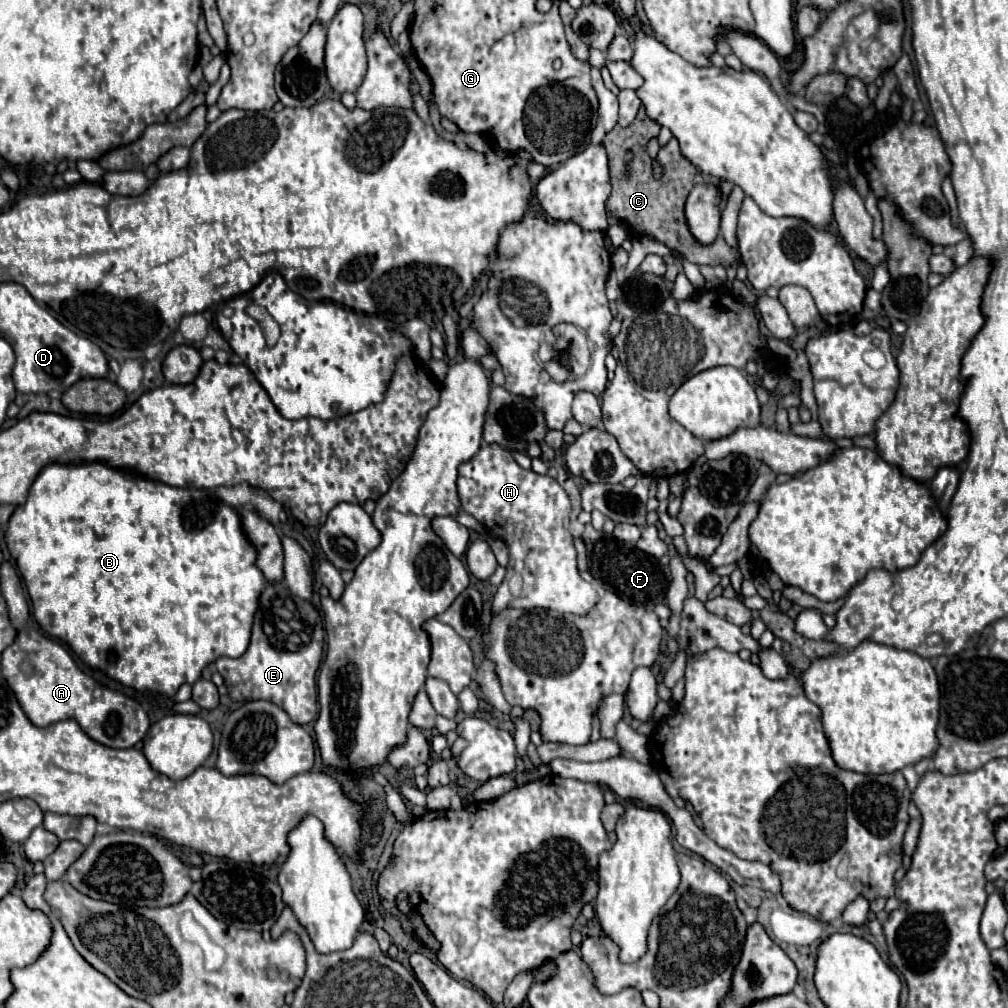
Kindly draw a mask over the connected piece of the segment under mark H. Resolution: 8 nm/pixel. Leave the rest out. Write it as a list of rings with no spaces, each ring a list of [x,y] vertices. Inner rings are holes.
[[[483,444],[481,450],[469,462],[463,462],[459,466],[457,488],[459,488],[459,498],[461,498],[463,510],[467,514],[475,516],[481,524],[485,524],[485,528],[489,530],[491,536],[505,540],[505,544],[509,546],[507,580],[503,580],[503,584],[499,586],[499,590],[495,594],[493,614],[499,614],[505,608],[525,608],[525,610],[549,608],[549,610],[563,612],[563,614],[569,612],[569,614],[577,614],[577,616],[587,616],[591,612],[591,608],[595,608],[595,604],[599,602],[599,594],[589,582],[585,582],[579,576],[573,536],[569,534],[571,504],[569,504],[569,496],[557,484],[557,480],[553,480],[551,476],[535,474],[533,470],[523,470],[515,462],[511,452],[503,452],[503,448],[499,448],[497,444]],[[515,574],[521,574],[521,578],[523,578],[523,590],[521,590],[519,598],[511,596],[511,592],[509,592],[509,580]]]

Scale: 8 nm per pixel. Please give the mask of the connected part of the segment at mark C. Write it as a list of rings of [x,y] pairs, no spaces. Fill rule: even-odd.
[[[641,106],[639,114],[637,114],[637,118],[631,126],[621,128],[617,124],[603,138],[603,146],[605,146],[607,158],[609,158],[609,178],[611,178],[611,196],[607,200],[609,212],[615,218],[625,220],[633,234],[655,238],[657,242],[663,242],[665,246],[679,250],[693,264],[723,266],[723,268],[739,264],[735,248],[731,248],[721,236],[711,246],[701,246],[691,236],[691,232],[687,228],[687,222],[685,222],[685,216],[683,216],[683,206],[685,206],[685,196],[693,188],[693,178],[697,174],[697,168],[691,162],[687,162],[687,158],[681,154],[677,144],[667,144],[659,150],[657,162],[659,162],[663,174],[661,174],[661,178],[653,176],[653,160],[647,154],[647,142],[651,138],[651,128],[649,128],[651,124],[657,124],[657,122],[651,120],[647,116],[645,108]],[[629,148],[633,150],[635,158],[631,162],[631,178],[625,180],[623,178],[623,166],[625,166],[623,164],[623,154]]]

